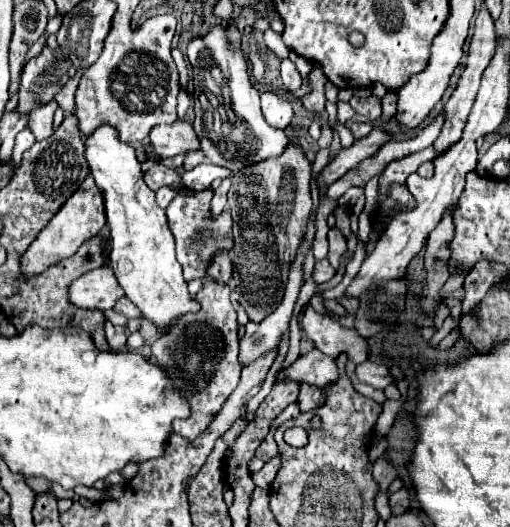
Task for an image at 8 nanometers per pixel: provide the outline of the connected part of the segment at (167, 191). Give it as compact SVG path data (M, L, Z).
M164 185L164 187L160 187L160 189L156 191L156 201L158 201L158 205L160 205L162 209L166 209L166 207L168 207L168 203L170 203L176 195L194 195L194 191L192 191L192 189L188 189L188 187L174 189L174 187Z

